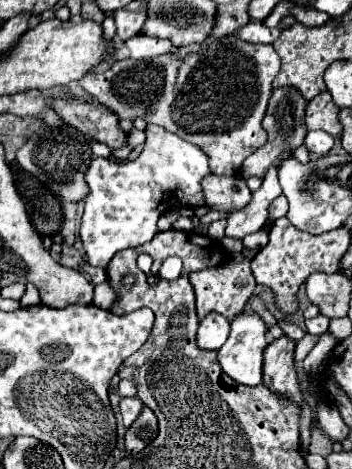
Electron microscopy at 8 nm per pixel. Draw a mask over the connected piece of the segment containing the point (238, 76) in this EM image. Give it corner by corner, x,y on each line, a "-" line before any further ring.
230,39
180,61
174,53
134,61
112,63
104,71
86,73
78,85
110,107
118,119
144,117
182,139
196,143
210,157
214,175
240,175
242,161
266,143
262,119
272,95
272,81
280,71
280,59
272,45

